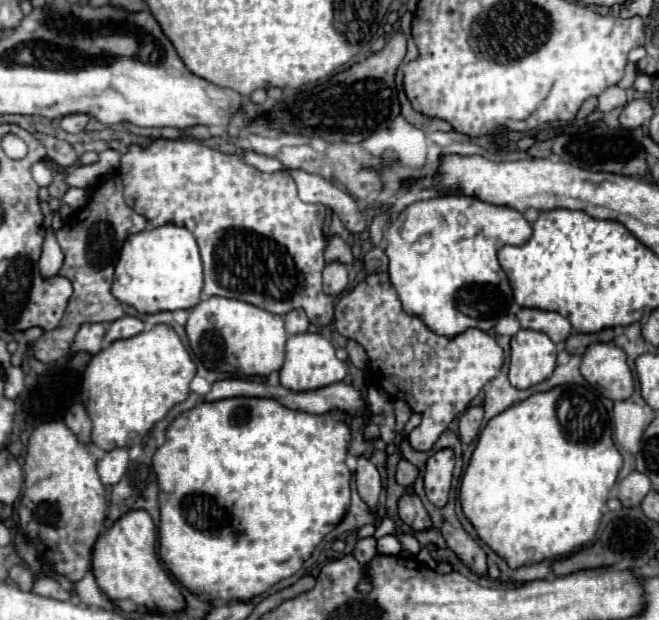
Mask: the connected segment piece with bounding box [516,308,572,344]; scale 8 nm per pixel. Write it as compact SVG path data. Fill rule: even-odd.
M520 308L516 312L516 318L522 328L544 332L556 344L564 342L572 332L570 322L564 316L560 316L558 312L546 312L546 310L538 310L538 308Z

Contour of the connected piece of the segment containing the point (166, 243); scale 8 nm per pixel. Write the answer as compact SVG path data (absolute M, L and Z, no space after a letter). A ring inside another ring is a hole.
M166 224L150 230L142 230L126 238L116 264L112 294L134 306L140 314L152 314L162 310L192 308L200 302L202 292L202 260L198 244L190 230L176 224Z

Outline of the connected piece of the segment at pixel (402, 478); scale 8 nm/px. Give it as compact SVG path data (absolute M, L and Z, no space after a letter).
M402 458L396 468L396 482L402 486L410 486L416 480L416 476L418 476L418 468Z

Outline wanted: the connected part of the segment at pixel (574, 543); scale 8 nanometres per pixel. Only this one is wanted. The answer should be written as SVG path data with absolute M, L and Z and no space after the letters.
M564 384L564 386L556 386L552 390L546 390L546 392L536 392L530 398L526 398L524 402L520 402L516 406L510 406L508 410L504 410L498 416L494 416L492 420L488 420L488 424L484 426L484 430L480 434L482 434L482 438L478 438L478 446L472 452L472 458L470 458L468 468L464 472L464 478L462 478L460 504L462 504L462 510L464 510L466 518L474 524L480 540L486 542L496 554L506 558L510 568L518 568L518 566L524 566L528 562L540 562L540 560L570 554L570 552L574 552L576 548L584 546L586 542L590 542L594 538L594 534L596 534L596 530L600 526L604 504L606 504L608 494L610 494L610 490L612 490L612 486L614 486L614 482L618 478L620 468L622 468L622 456L620 456L620 452L616 450L616 446L612 442L610 418L608 418L608 412L606 412L596 388L592 388L588 384L586 386Z

